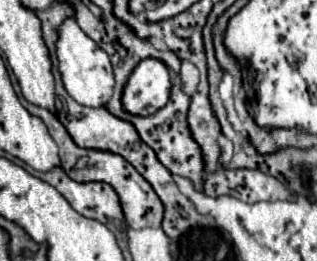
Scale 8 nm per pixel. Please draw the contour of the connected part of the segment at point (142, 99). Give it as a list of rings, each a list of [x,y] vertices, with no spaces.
[[[156,58],[142,60],[124,88],[122,104],[130,114],[150,116],[170,100],[170,68]]]

